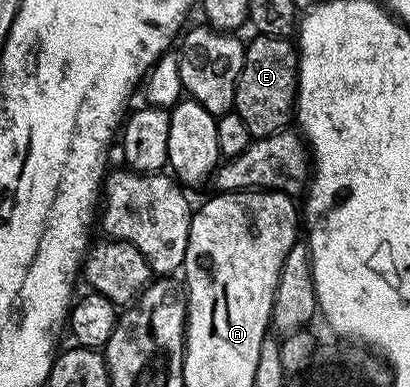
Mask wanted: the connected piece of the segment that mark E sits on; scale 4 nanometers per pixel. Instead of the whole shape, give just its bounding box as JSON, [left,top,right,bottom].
[234,36,298,137]

